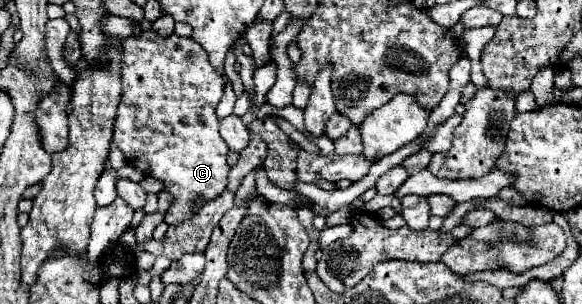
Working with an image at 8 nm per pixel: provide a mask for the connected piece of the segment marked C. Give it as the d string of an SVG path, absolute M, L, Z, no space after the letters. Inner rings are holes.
M143 32L139 38L123 40L123 92L113 122L113 144L125 154L127 164L163 182L163 192L173 196L165 222L169 226L189 220L209 200L215 200L225 190L231 166L227 164L229 146L219 134L219 118L215 108L223 96L223 78L209 64L205 50L193 38L181 38L177 34L159 36L155 32Z

